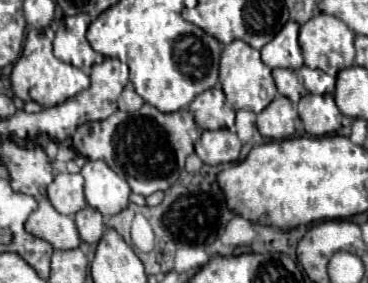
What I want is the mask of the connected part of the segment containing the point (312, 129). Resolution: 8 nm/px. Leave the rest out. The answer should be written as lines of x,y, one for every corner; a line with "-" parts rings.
307,94
303,96
303,100
299,100
297,110
299,110
305,130
311,136
331,134
341,128
343,114
335,106
335,100
331,94
323,94
323,96

